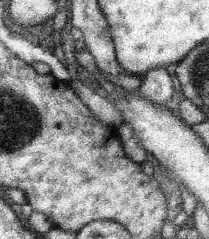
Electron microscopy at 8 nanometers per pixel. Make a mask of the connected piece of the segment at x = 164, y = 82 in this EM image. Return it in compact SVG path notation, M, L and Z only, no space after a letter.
M167 68L152 69L142 75L141 85L134 93L162 107L172 97L174 87L171 82Z

